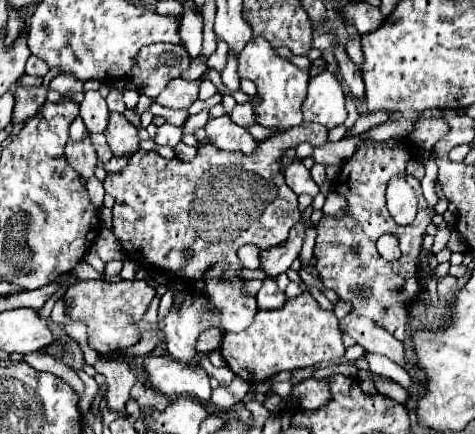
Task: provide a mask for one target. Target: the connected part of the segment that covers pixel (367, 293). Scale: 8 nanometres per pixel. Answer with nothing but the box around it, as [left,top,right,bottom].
[316,136,434,341]

